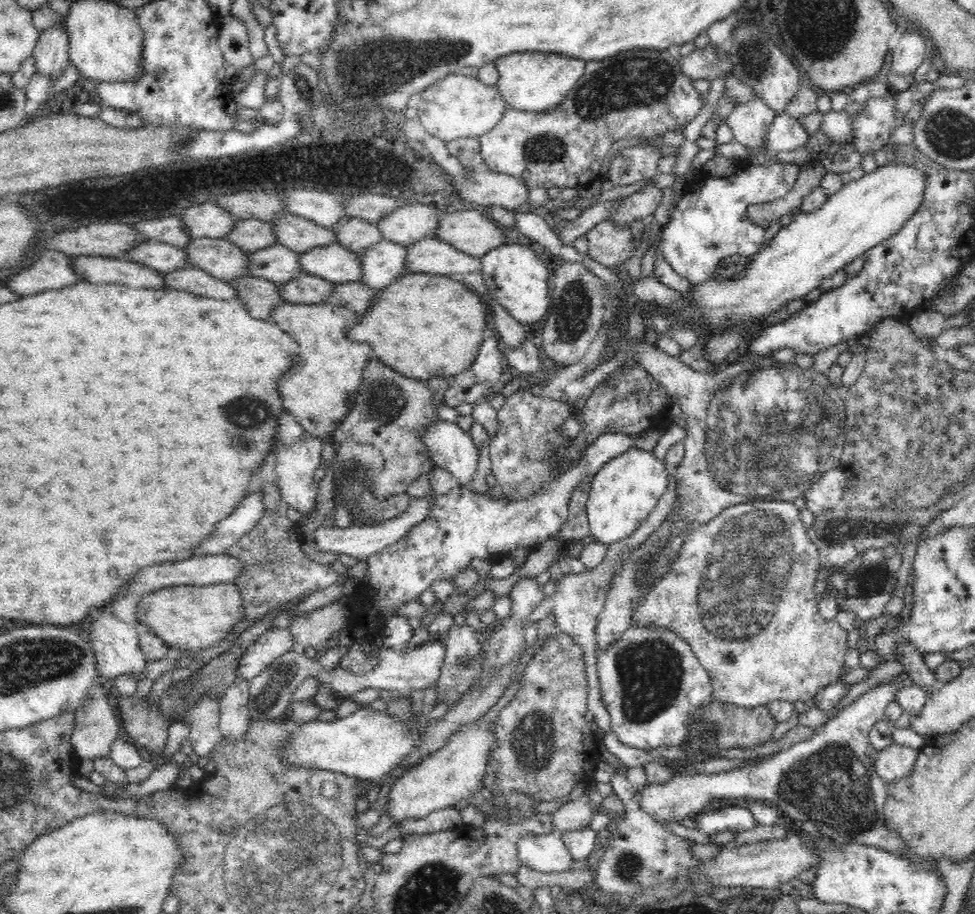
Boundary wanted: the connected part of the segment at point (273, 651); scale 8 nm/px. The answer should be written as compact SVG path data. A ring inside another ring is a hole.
M290 628L266 631L238 660L237 677L249 682L266 670L272 661L290 651L293 644Z

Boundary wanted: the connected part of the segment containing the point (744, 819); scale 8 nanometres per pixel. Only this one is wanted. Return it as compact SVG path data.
M716 807L704 810L695 818L697 830L706 836L728 832L752 830L757 824L751 812L743 807Z

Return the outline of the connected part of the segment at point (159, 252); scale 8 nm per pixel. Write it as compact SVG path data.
M142 240L124 258L148 265L164 275L189 266L186 249L156 241Z

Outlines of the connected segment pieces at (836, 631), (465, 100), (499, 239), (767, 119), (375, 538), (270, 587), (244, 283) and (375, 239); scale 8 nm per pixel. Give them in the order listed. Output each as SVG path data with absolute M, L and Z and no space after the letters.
M804 497L793 501L760 501L748 499L746 503L739 503L725 508L716 518L690 529L687 537L678 551L677 557L670 563L668 574L657 580L650 588L649 593L642 595L634 608L631 626L656 624L660 629L668 629L678 633L684 639L701 666L708 672L713 687L712 698L725 703L743 707L767 705L775 700L787 700L792 703L796 700L808 701L822 688L841 679L842 668L845 666L845 657L848 648L848 633L840 624L832 623L821 616L820 603L817 593L814 592L814 583L820 578L820 563L823 559L818 547L808 537L807 527L800 519L800 510L807 508Z
M458 72L437 80L421 92L418 114L424 130L448 144L457 139L479 138L490 132L507 108L508 104L497 86L484 84L479 77Z
M473 207L442 215L435 236L478 258L505 244L502 228L494 225L486 213L481 214Z
M755 95L746 104L735 106L726 124L742 146L756 151L766 151L768 149L765 146L765 137L776 117L777 114Z
M411 498L411 503L406 512L403 512L401 515L397 516L395 519L388 519L378 525L363 525L358 526L356 524L351 524L347 528L340 527L318 527L312 533L314 536L314 542L318 546L318 550L321 550L324 553L334 553L334 554L345 554L357 558L357 560L367 561L370 558L370 555L380 552L385 546L395 543L397 540L400 540L413 526L416 526L418 523L422 522L431 511L431 508L435 505L435 498Z
M259 481L256 487L264 491L264 514L256 526L226 552L226 555L238 557L244 565L244 574L234 582L242 591L244 619L262 618L277 607L290 605L292 600L296 603L298 598L303 601L339 580L332 564L312 561L300 550L302 541L297 538L298 524L288 519L288 504L282 499L278 484Z
M245 275L230 283L236 289L236 296L246 309L250 310L253 318L268 320L276 306L284 303L280 295L280 284Z
M344 216L338 224L332 226L340 246L353 253L362 254L367 248L378 244L383 238L378 225L364 219Z

